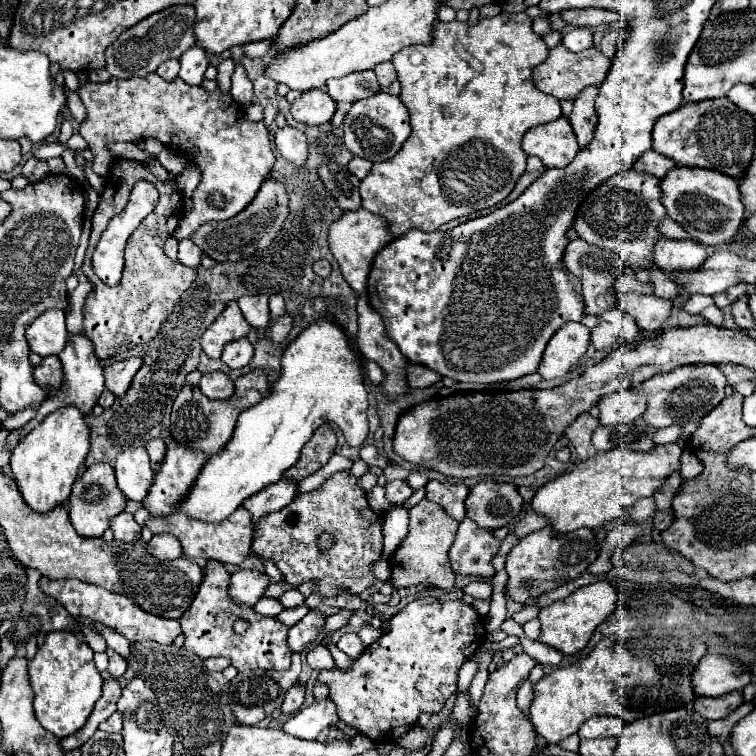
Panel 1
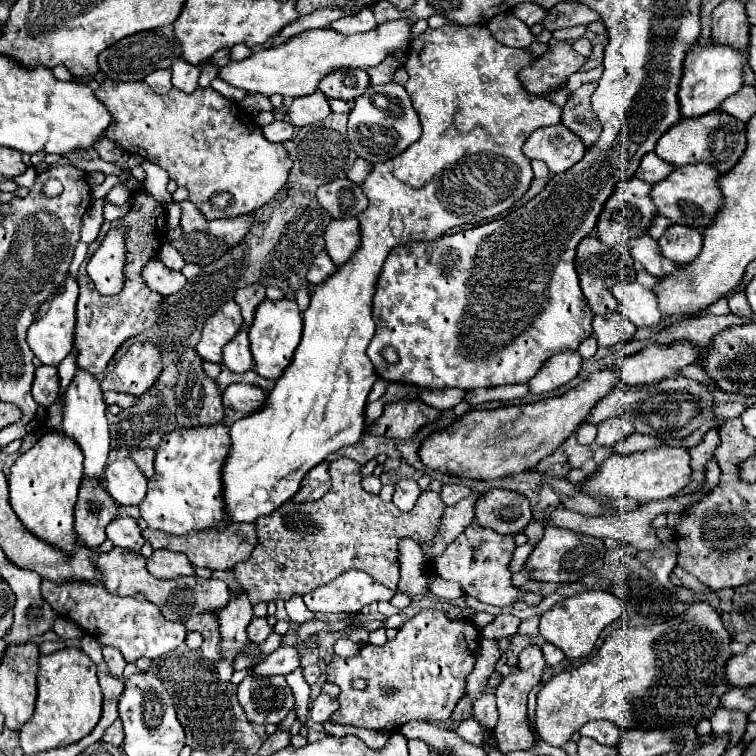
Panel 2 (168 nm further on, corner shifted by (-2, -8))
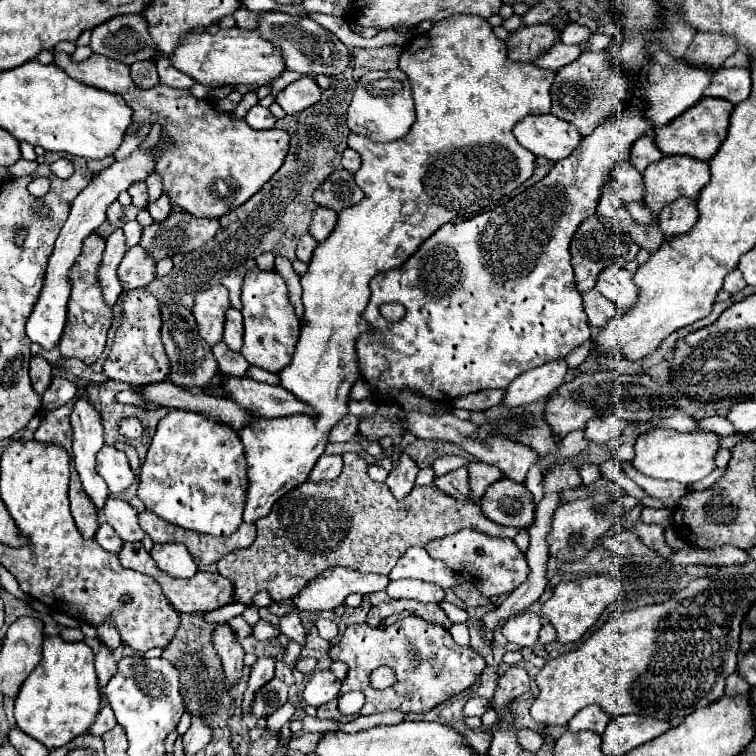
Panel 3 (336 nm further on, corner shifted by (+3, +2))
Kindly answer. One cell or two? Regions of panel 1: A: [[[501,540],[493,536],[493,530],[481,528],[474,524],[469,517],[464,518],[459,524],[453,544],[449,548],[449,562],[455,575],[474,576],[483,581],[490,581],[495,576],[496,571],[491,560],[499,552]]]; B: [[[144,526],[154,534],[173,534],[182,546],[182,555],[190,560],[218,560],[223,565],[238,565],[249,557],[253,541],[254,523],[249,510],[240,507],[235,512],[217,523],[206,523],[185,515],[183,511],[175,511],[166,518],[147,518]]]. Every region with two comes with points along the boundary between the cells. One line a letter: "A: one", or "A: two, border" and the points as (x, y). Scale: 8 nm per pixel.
A: one
B: one

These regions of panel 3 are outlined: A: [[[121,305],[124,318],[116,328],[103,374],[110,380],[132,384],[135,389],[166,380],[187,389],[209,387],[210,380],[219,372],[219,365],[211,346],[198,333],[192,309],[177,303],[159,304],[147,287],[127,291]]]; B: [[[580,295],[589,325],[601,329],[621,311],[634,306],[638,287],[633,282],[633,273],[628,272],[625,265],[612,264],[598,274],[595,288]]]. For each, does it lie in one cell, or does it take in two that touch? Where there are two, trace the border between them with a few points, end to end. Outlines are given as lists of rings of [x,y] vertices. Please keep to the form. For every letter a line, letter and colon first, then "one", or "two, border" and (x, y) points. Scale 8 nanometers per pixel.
A: two, border (160, 304), (158, 306), (161, 320), (159, 333), (161, 343), (169, 360), (169, 379)
B: two, border (595, 288), (599, 293), (605, 295), (620, 311)

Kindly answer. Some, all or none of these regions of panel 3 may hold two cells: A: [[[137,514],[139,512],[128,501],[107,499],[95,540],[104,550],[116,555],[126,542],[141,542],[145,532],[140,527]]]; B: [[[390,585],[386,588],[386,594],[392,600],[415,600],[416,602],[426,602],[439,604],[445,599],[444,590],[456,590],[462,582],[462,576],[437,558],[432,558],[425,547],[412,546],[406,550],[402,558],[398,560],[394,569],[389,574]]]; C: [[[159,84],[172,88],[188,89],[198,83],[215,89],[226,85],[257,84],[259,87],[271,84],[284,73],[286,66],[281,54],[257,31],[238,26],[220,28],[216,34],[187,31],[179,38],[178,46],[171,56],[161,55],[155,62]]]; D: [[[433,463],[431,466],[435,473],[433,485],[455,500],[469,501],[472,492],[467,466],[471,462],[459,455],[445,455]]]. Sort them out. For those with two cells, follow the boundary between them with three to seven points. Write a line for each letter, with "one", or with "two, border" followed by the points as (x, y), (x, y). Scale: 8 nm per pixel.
A: two, border (102, 521), (104, 520), (124, 543)
B: two, border (391, 581), (403, 577), (414, 577), (437, 583), (444, 589)
C: two, border (168, 56), (167, 59), (175, 68), (196, 82)
D: two, border (466, 467), (458, 467), (435, 477)

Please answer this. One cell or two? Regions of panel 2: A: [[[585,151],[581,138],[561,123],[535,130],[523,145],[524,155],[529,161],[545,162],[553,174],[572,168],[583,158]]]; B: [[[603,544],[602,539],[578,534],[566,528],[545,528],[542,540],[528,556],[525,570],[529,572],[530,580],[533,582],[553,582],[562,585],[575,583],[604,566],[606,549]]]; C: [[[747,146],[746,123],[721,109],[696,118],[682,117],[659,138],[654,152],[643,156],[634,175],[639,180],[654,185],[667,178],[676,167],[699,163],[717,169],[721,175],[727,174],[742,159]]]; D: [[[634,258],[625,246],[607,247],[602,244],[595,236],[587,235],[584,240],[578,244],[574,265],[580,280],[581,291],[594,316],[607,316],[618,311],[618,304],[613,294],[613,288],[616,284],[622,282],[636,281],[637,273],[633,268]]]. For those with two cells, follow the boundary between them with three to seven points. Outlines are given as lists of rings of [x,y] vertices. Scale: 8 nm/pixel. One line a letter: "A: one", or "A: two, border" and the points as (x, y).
A: one
B: one
C: two, border (654, 150), (661, 159), (676, 166)
D: one

